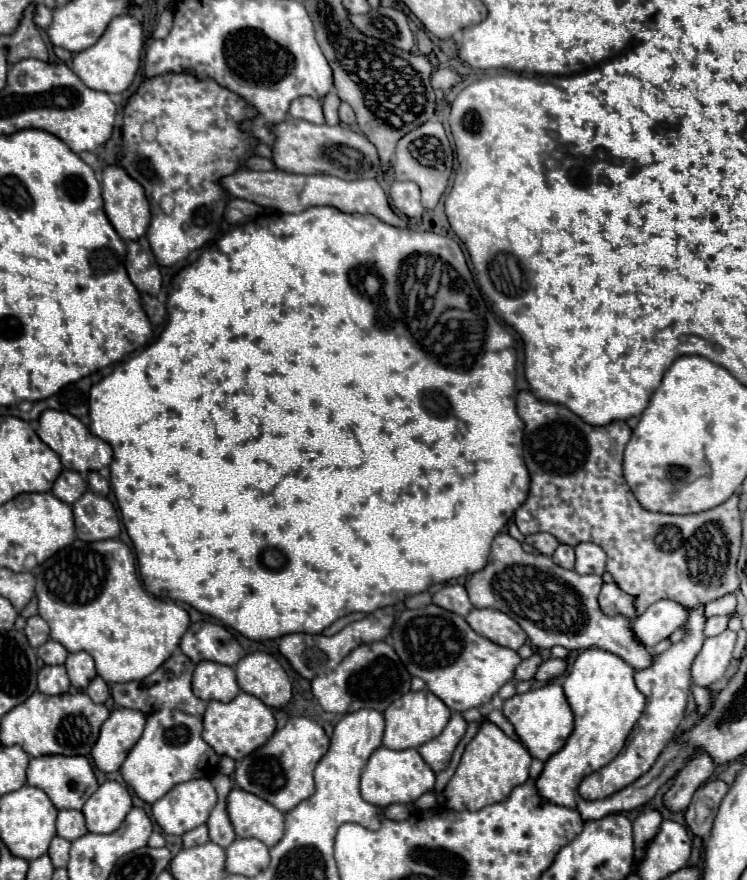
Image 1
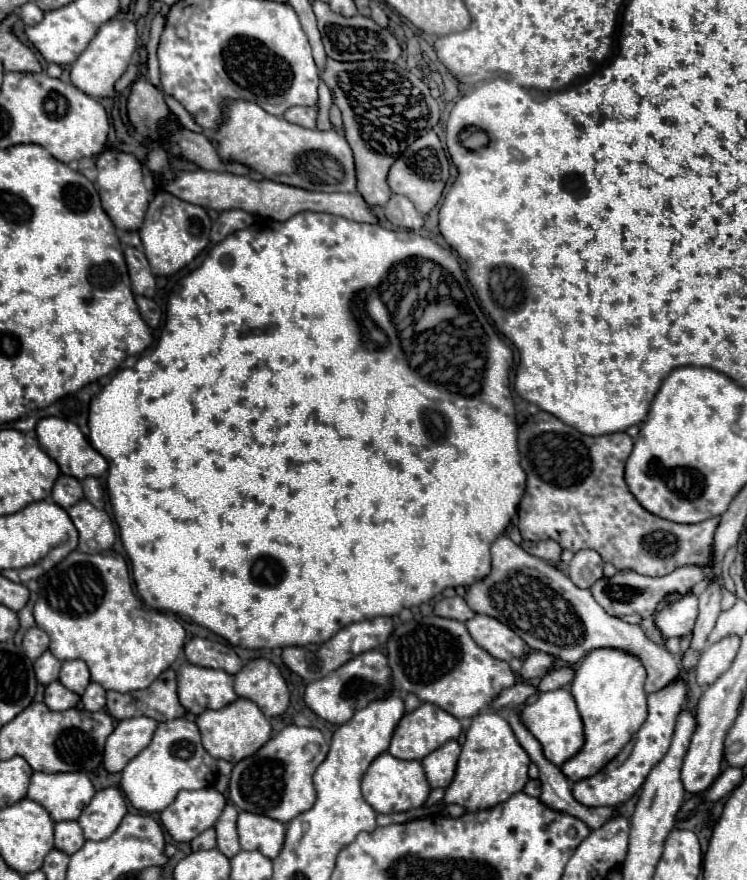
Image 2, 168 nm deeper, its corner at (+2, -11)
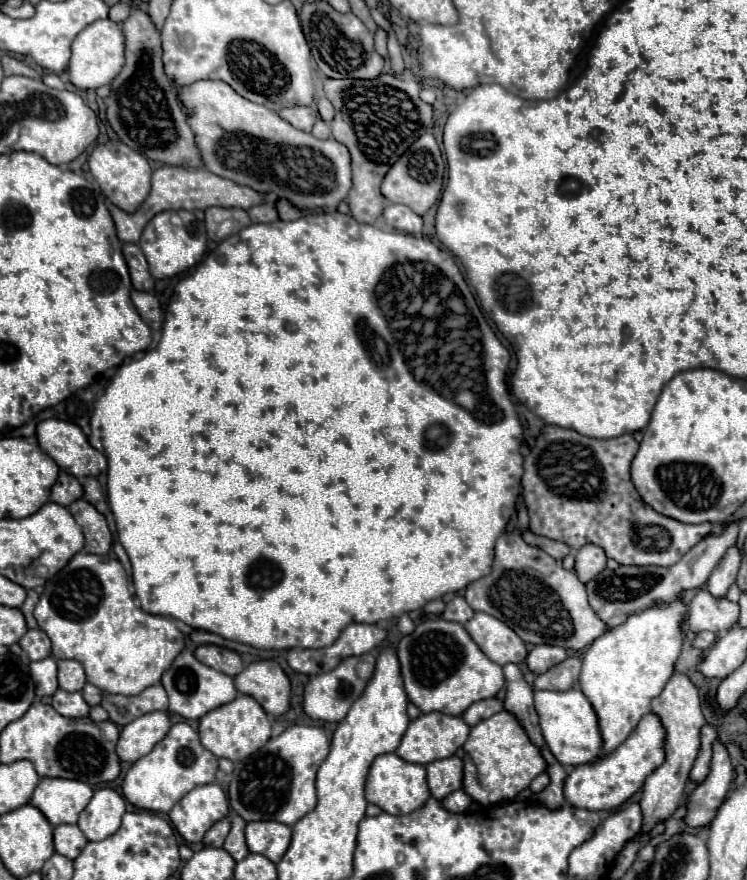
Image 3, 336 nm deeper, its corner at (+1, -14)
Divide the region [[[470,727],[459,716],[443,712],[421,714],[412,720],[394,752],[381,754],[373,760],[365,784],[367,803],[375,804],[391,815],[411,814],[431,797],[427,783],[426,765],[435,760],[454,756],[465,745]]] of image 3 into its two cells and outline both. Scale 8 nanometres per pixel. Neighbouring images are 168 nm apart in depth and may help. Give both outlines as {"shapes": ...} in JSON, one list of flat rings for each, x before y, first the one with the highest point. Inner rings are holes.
{"shapes":[[[431,712,421,714,416,720,412,720,403,735,401,743,394,754,412,764,427,764,435,760,443,760,454,756,459,748,465,745,470,734,470,727,459,716,450,716,443,712]],[[394,752,381,754,373,760,365,784,367,803,375,804,391,815,411,814,431,797,426,767,403,760]]]}

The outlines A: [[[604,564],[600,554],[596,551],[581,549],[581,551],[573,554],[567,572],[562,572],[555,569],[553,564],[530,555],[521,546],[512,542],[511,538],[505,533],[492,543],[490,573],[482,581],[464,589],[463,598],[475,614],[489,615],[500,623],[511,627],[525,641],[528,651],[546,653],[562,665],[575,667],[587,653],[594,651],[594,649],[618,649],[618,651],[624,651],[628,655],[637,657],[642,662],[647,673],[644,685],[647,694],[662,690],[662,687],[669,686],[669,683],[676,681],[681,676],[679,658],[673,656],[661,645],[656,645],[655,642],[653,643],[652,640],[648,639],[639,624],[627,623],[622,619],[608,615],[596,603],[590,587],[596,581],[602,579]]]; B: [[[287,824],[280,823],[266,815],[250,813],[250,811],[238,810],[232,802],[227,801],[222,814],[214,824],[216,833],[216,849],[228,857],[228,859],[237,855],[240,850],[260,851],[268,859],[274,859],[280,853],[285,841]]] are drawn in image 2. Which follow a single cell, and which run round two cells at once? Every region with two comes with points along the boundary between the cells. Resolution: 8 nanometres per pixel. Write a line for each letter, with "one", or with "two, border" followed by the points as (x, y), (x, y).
A: two, border (567, 572), (567, 576), (576, 585), (589, 589)
B: two, border (239, 810), (236, 817), (236, 831), (238, 844), (241, 849)

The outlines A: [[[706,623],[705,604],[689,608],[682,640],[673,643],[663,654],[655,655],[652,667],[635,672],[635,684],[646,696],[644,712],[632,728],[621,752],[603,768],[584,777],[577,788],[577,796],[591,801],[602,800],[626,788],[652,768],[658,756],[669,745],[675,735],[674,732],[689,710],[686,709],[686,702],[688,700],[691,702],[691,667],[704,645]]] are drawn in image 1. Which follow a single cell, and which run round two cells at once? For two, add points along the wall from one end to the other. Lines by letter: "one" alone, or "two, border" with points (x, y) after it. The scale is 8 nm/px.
A: one

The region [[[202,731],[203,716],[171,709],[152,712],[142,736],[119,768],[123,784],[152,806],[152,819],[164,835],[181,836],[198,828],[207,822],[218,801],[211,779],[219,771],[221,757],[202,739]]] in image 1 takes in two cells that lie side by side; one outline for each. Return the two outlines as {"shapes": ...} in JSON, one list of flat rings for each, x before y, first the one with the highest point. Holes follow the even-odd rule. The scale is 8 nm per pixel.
{"shapes":[[[160,709,147,715,142,736,119,768,123,784,131,788,141,802,152,805,176,784,204,777,212,779,219,771,221,757,202,739,202,731,203,716,171,709]],[[207,777,187,780,176,784,168,794,152,804,152,819,160,826,160,831,167,835,181,836,207,822,218,801,218,795]]]}

